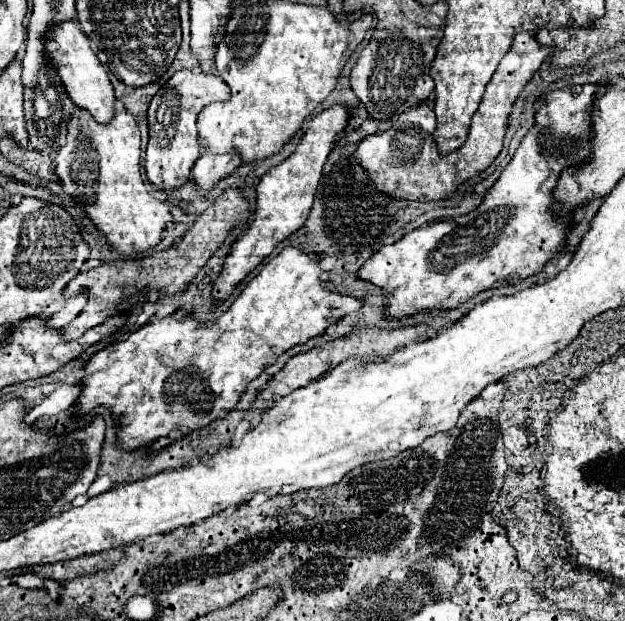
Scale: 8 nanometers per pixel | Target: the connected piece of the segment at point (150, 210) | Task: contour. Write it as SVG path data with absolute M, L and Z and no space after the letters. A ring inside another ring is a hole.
M75 105L67 125L65 145L55 157L55 171L65 193L85 205L87 215L105 233L107 243L123 255L137 255L155 247L161 241L165 223L171 221L169 203L155 199L143 181L139 143L139 127L125 107L115 111L107 125L101 125L85 109Z

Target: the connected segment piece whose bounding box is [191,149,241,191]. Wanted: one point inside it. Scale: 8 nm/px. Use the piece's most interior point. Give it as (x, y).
(209, 168)

